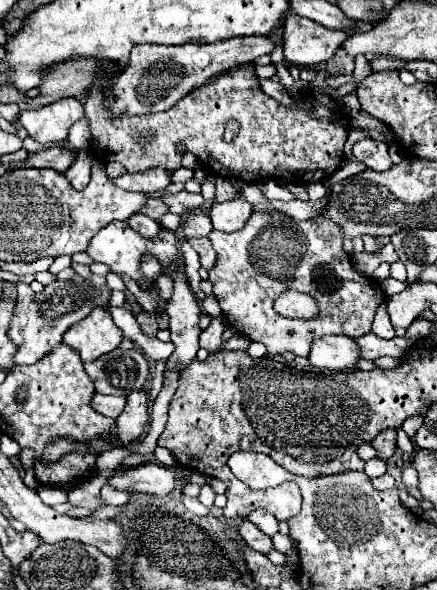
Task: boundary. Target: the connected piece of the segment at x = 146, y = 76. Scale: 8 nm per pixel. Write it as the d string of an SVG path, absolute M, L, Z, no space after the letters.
M234 37L210 45L186 43L180 47L138 45L132 49L126 71L120 75L120 79L116 79L116 83L112 83L104 105L108 107L112 119L120 119L122 115L150 115L166 111L186 93L202 87L212 75L252 63L256 57L272 53L272 49L274 43L268 37Z

